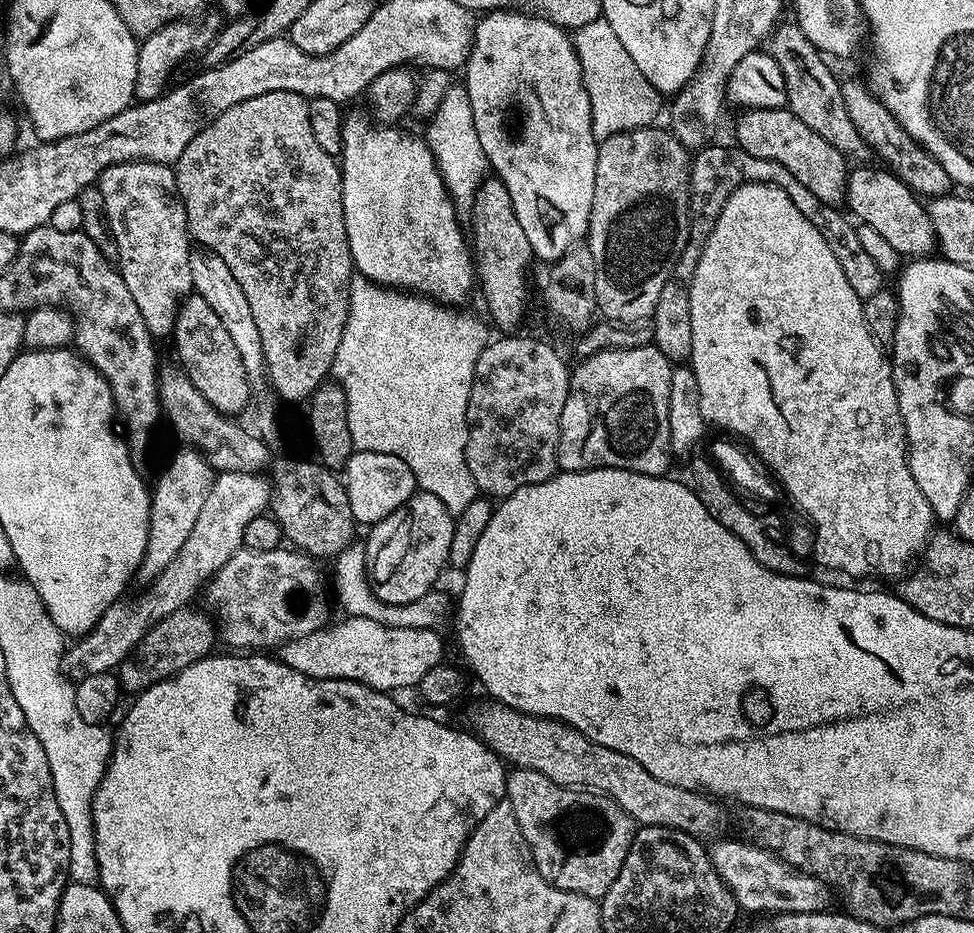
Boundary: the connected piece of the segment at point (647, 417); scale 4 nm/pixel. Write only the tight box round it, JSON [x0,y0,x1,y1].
[556,346,674,476]

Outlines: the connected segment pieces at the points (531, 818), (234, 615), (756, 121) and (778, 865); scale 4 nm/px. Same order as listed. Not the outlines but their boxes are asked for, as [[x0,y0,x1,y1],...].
[[506,768,634,901],[202,546,330,650],[736,107,849,206],[710,839,834,914]]

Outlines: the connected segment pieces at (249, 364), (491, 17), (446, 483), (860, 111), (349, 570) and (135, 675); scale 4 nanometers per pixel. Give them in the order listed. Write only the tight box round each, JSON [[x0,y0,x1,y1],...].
[[188,250,266,382],[462,10,598,262],[331,278,490,514],[841,80,954,198],[332,542,450,629],[118,607,218,694]]

